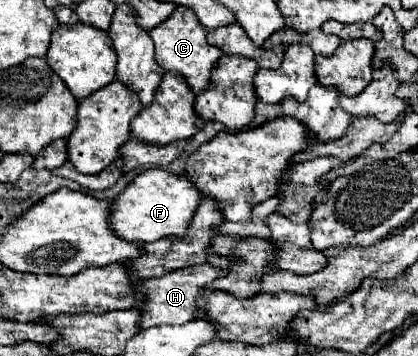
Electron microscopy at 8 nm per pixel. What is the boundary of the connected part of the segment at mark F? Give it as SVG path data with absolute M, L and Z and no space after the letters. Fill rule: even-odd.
M148 168L134 178L134 182L114 198L110 224L116 234L130 242L156 242L166 236L186 236L190 220L204 196L186 174L170 174L162 168Z

